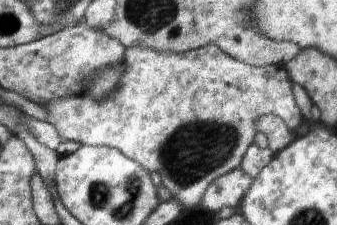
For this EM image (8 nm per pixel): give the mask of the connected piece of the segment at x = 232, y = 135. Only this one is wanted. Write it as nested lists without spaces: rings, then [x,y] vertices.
[[[209,43],[203,45],[198,49],[190,50],[184,53],[157,53],[153,49],[147,49],[147,47],[141,47],[141,45],[135,45],[135,47],[124,49],[124,61],[127,63],[127,69],[123,71],[123,77],[121,77],[121,83],[117,87],[117,91],[109,93],[107,97],[103,99],[97,99],[97,97],[91,97],[88,93],[82,93],[80,96],[61,97],[53,99],[53,101],[39,101],[37,105],[45,107],[47,111],[47,119],[45,122],[53,125],[59,133],[60,140],[62,142],[75,141],[81,143],[82,146],[103,146],[125,154],[125,157],[137,161],[139,165],[143,166],[150,174],[156,172],[163,178],[162,185],[171,193],[171,196],[175,201],[181,203],[181,207],[187,209],[197,209],[203,201],[204,194],[207,192],[209,185],[212,184],[213,179],[217,179],[225,173],[233,172],[233,169],[240,168],[243,163],[244,157],[247,155],[248,149],[254,144],[254,138],[257,134],[257,119],[261,115],[277,115],[281,117],[289,132],[293,133],[297,131],[301,125],[306,122],[304,116],[293,96],[293,82],[289,76],[288,70],[283,64],[280,65],[267,65],[267,66],[255,66],[245,64],[244,62],[236,61],[235,58],[231,58],[228,54],[225,54],[219,46]]]

